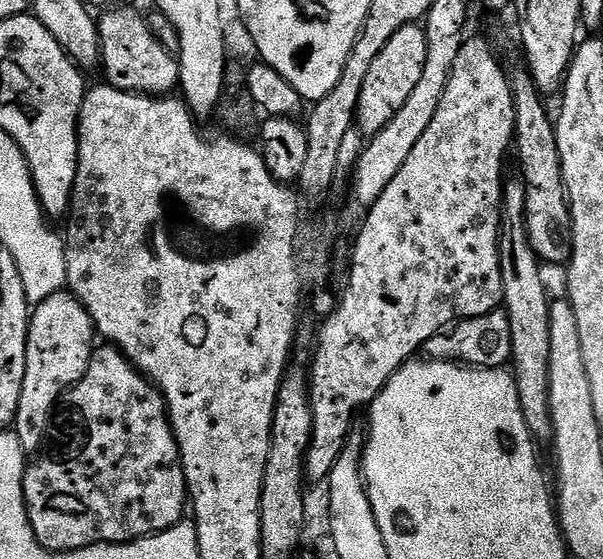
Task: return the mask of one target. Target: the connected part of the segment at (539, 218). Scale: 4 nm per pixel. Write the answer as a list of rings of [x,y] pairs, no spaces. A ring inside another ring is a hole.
[[[511,66],[507,70],[506,80],[512,89],[516,109],[513,146],[516,155],[518,151],[518,167],[522,170],[520,178],[526,187],[526,233],[532,249],[543,264],[566,265],[573,253],[573,221],[570,219],[570,204],[567,202],[557,149],[555,120],[546,112],[542,104],[543,94],[532,81],[529,70],[519,67]]]

